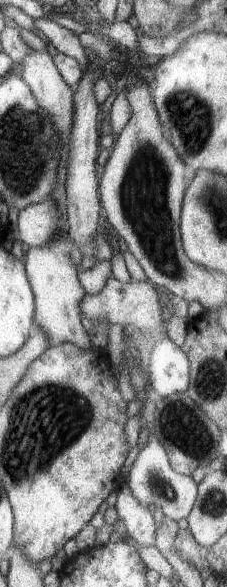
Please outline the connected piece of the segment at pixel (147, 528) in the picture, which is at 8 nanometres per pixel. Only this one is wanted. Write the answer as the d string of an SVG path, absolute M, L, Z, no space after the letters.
M121 482L117 488L114 510L130 542L142 547L154 545L157 524L153 520L153 510L133 499L126 482Z

